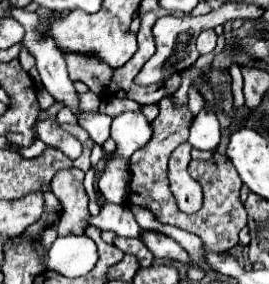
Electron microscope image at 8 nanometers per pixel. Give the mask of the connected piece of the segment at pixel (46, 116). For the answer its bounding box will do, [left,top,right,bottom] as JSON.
[34,102,64,140]

